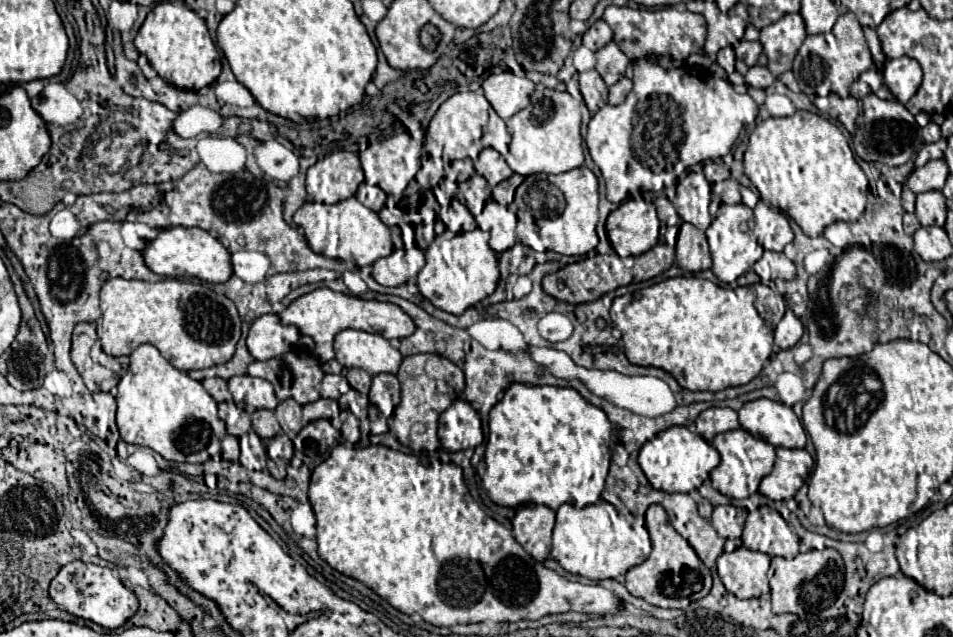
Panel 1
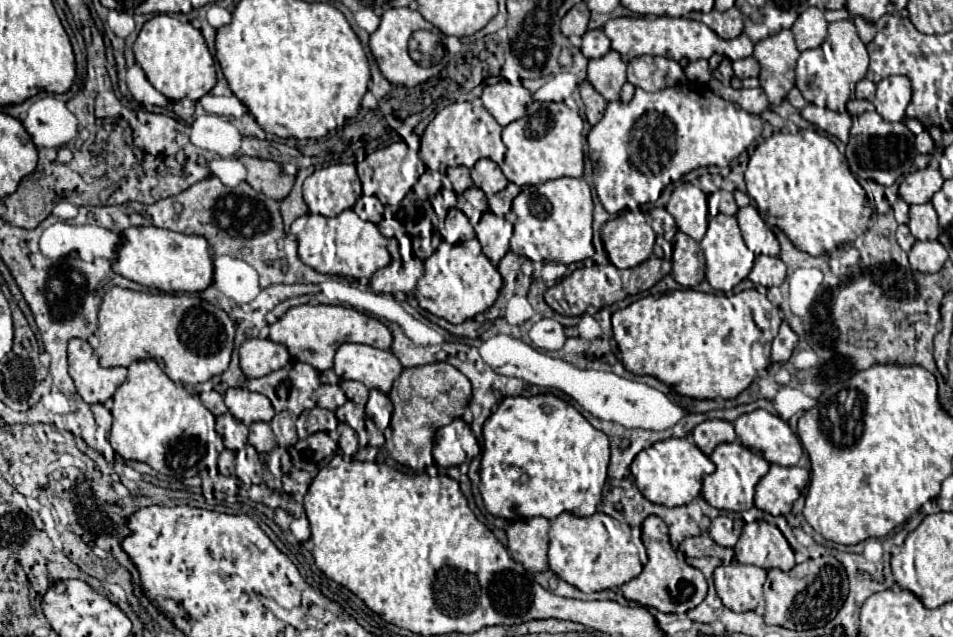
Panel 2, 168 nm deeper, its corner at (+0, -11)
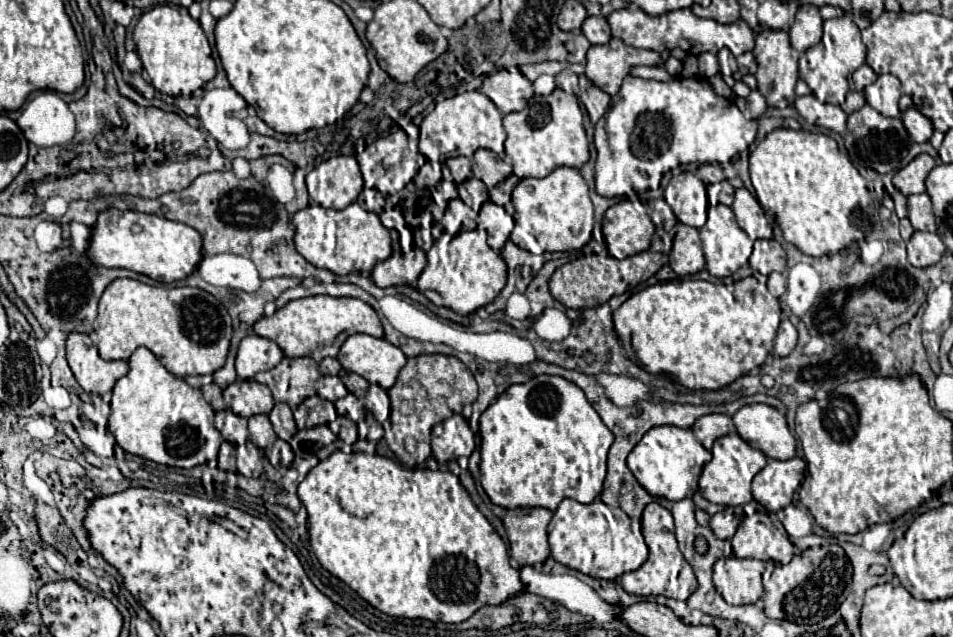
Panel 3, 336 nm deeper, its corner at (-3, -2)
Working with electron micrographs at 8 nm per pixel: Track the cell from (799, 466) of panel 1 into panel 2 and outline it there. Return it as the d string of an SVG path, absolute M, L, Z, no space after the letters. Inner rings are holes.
M770 465L770 471L758 481L754 505L772 515L788 515L808 481L810 473L802 467Z

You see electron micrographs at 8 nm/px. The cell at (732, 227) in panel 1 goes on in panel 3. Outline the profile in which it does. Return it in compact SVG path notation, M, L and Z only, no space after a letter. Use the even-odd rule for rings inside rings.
M723 204L709 208L707 222L705 222L703 228L699 228L699 236L701 236L701 242L703 242L703 254L705 254L707 270L715 278L731 276L737 268L747 264L749 254L753 250L753 240L739 228L733 210L729 206L723 206Z

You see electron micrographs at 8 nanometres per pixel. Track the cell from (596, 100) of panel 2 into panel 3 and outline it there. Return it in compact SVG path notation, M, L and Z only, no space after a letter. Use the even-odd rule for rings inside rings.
M579 76L579 98L585 104L585 110L593 124L597 124L597 120L607 112L611 100L611 96L597 88L587 76Z

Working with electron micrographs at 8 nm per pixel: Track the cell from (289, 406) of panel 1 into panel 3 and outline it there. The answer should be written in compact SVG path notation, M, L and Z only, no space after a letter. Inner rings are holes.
M275 404L273 410L269 412L269 418L271 418L271 424L273 424L275 434L281 440L291 442L293 434L297 432L297 426L295 420L293 420L291 408L287 404Z

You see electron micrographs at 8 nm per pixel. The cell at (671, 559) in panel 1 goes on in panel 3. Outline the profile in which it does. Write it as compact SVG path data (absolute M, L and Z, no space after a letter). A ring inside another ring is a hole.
M657 502L647 504L641 518L641 532L649 546L649 558L643 562L639 570L633 570L621 576L623 590L635 596L665 596L675 600L687 600L697 588L697 578L677 548L671 512Z

